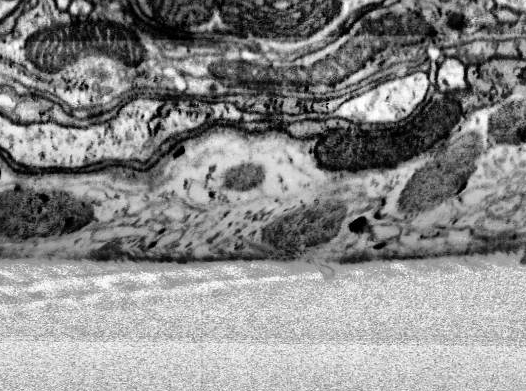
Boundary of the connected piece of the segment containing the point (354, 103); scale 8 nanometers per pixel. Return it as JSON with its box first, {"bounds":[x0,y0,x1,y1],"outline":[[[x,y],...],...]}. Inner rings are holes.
{"bounds":[296,72,428,124],"outline":[[[412,72],[412,74],[406,74],[404,78],[392,78],[392,80],[384,80],[380,84],[376,84],[374,88],[346,100],[340,108],[336,108],[332,114],[320,114],[320,112],[304,112],[304,114],[298,114],[296,120],[304,120],[304,118],[318,118],[318,120],[326,120],[330,116],[334,118],[344,118],[344,120],[350,120],[350,122],[356,122],[356,124],[388,124],[388,122],[400,122],[404,118],[408,118],[414,108],[418,104],[422,104],[426,92],[428,92],[428,76],[426,72]]]}

